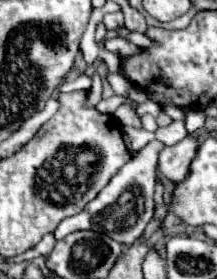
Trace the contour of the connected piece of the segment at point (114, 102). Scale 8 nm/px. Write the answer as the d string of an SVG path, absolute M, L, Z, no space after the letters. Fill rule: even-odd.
M114 95L112 97L110 97L109 99L102 99L96 106L96 108L102 112L102 113L106 113L109 114L110 116L112 116L114 114L114 112L116 111L116 109L122 104L124 103L124 96L117 96Z

